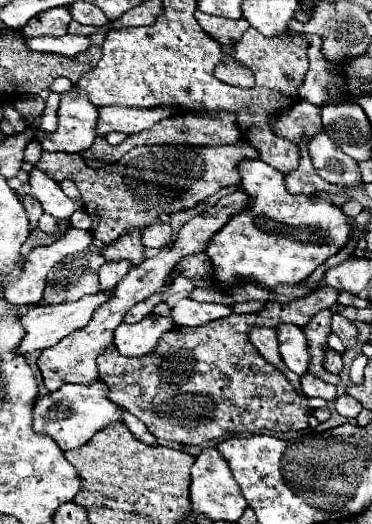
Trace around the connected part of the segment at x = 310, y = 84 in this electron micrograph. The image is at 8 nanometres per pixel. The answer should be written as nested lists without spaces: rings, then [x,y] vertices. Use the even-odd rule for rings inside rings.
[[[305,35],[311,37],[311,49],[309,49],[309,71],[305,75],[303,85],[297,89],[297,95],[313,105],[325,105],[329,103],[327,95],[327,85],[333,79],[331,73],[327,73],[327,61],[321,57],[321,41],[315,35]]]

